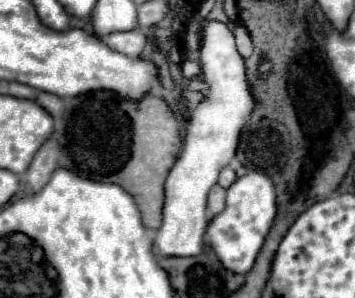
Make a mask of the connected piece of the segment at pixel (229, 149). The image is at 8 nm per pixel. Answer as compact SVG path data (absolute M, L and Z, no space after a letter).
M207 20L203 26L201 44L201 68L203 78L211 84L209 96L191 112L187 122L183 150L177 156L167 180L165 180L165 206L163 222L153 240L157 256L197 256L203 250L203 234L207 226L207 194L223 166L227 166L237 150L239 134L249 124L255 100L245 78L243 58L235 50L233 32L223 22Z

